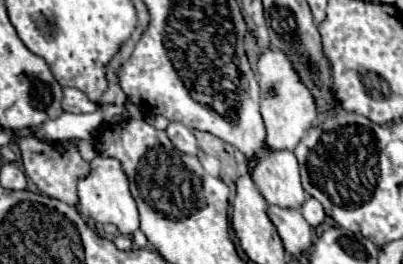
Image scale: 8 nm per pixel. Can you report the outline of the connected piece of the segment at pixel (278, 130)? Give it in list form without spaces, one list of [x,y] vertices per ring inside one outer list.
[[[264,49],[258,57],[258,83],[260,83],[260,113],[266,125],[266,139],[268,145],[272,149],[288,149],[292,151],[298,141],[304,137],[304,133],[308,131],[308,127],[312,125],[312,121],[316,119],[316,101],[312,101],[312,93],[310,89],[300,81],[300,73],[296,73],[296,67],[292,65],[292,61],[286,57],[284,51],[280,49]]]

